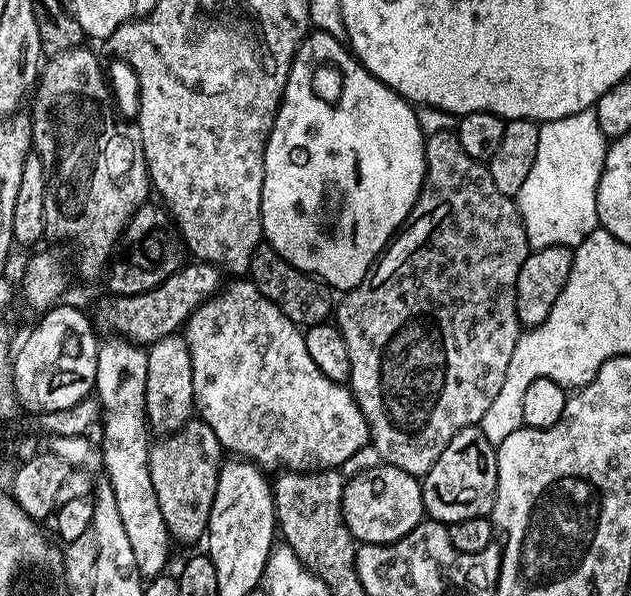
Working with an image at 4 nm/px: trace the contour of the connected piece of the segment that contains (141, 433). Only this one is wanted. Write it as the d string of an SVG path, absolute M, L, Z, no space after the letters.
M112 336L109 339L109 342L99 343L94 387L95 397L99 399L103 409L102 467L108 473L105 474L106 481L114 488L114 500L118 500L118 516L122 516L130 548L134 548L136 568L145 579L149 579L165 573L170 535L166 520L162 520L162 508L158 508L158 496L154 496L154 480L150 480L150 427L148 414L144 410L148 350L123 336Z

